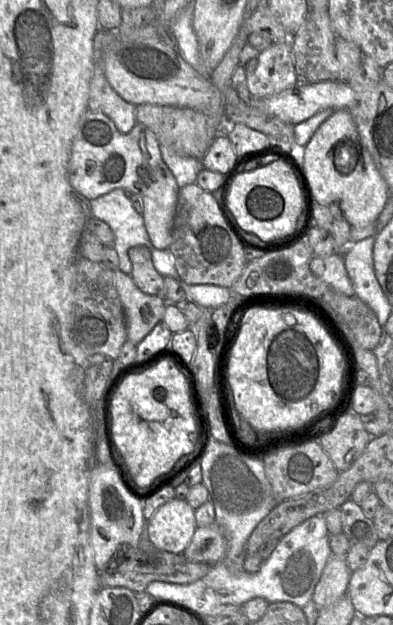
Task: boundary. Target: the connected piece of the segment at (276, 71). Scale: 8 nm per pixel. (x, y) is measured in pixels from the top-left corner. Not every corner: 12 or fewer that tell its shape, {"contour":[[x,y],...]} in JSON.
{"contour":[[291,41],[260,52],[246,73],[252,98],[297,85]]}

